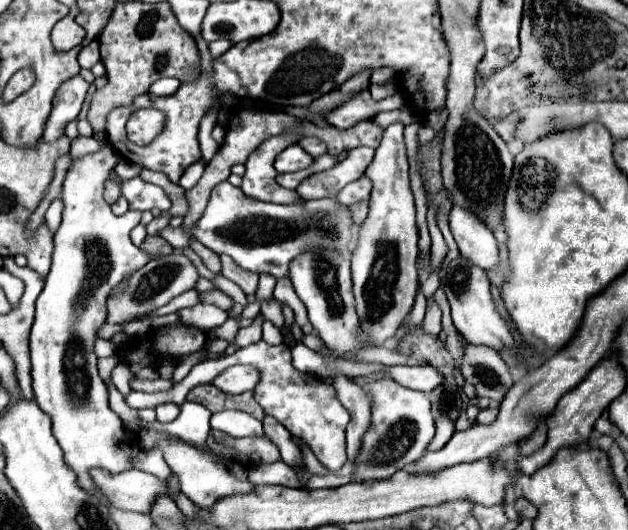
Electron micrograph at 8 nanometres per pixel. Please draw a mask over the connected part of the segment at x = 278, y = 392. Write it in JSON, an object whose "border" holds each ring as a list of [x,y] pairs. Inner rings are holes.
{"border":[[[263,339],[259,343],[247,345],[239,351],[235,351],[233,355],[223,355],[217,359],[207,359],[197,363],[189,375],[175,383],[169,391],[163,393],[139,393],[139,391],[131,391],[125,401],[135,407],[135,409],[145,409],[145,407],[153,407],[153,405],[161,405],[161,403],[177,403],[181,405],[185,401],[185,395],[189,393],[189,389],[197,387],[197,385],[205,385],[211,383],[215,377],[233,365],[245,364],[259,367],[261,373],[261,381],[255,387],[255,401],[263,407],[263,411],[271,417],[275,417],[293,437],[303,439],[311,451],[315,453],[315,457],[329,469],[329,471],[339,471],[347,461],[346,454],[346,427],[349,423],[349,411],[339,403],[337,391],[333,389],[331,383],[323,383],[317,375],[309,375],[309,373],[301,373],[293,367],[291,363],[291,351],[285,343],[281,345],[269,345]]]}

